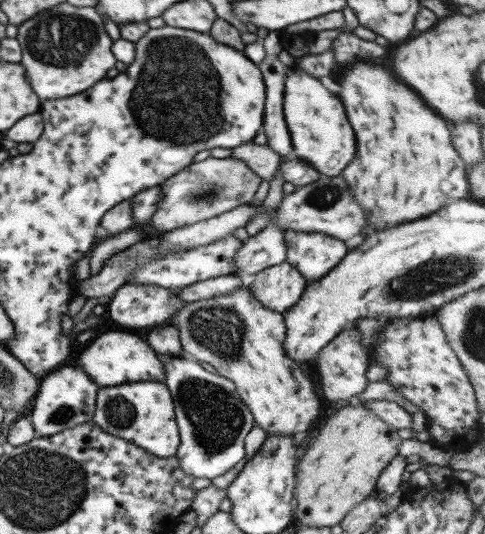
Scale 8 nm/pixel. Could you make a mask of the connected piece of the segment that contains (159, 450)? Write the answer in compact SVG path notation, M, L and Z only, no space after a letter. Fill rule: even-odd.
M128 382L99 389L92 421L103 431L142 447L155 458L168 459L176 456L180 444L174 407L169 389L163 382Z

